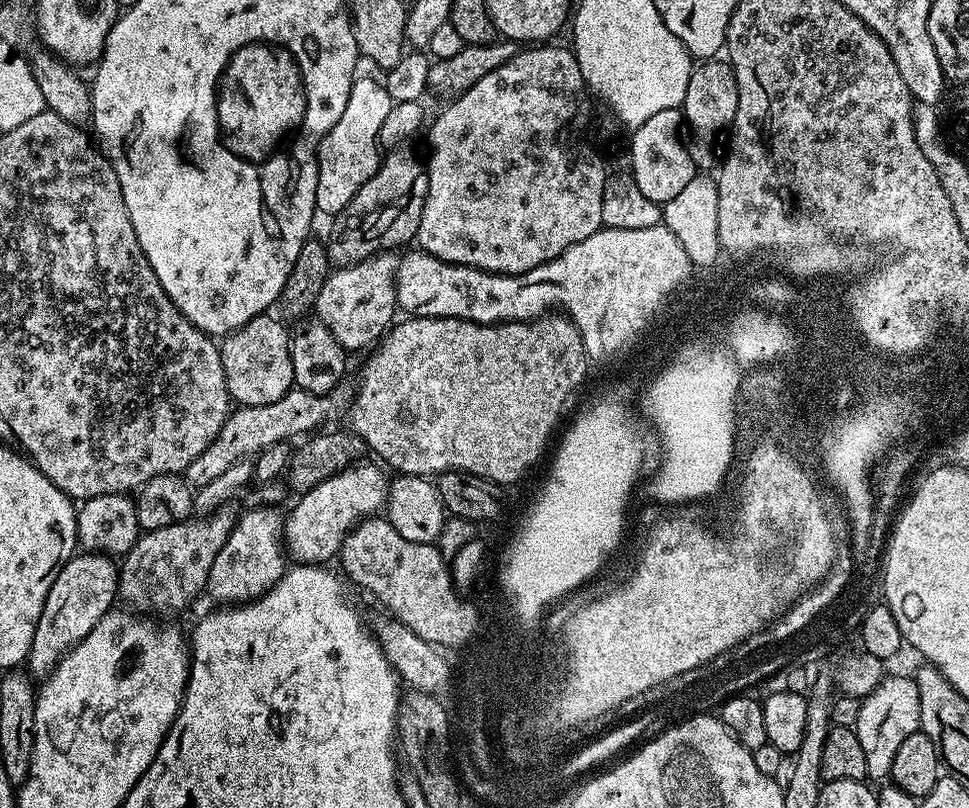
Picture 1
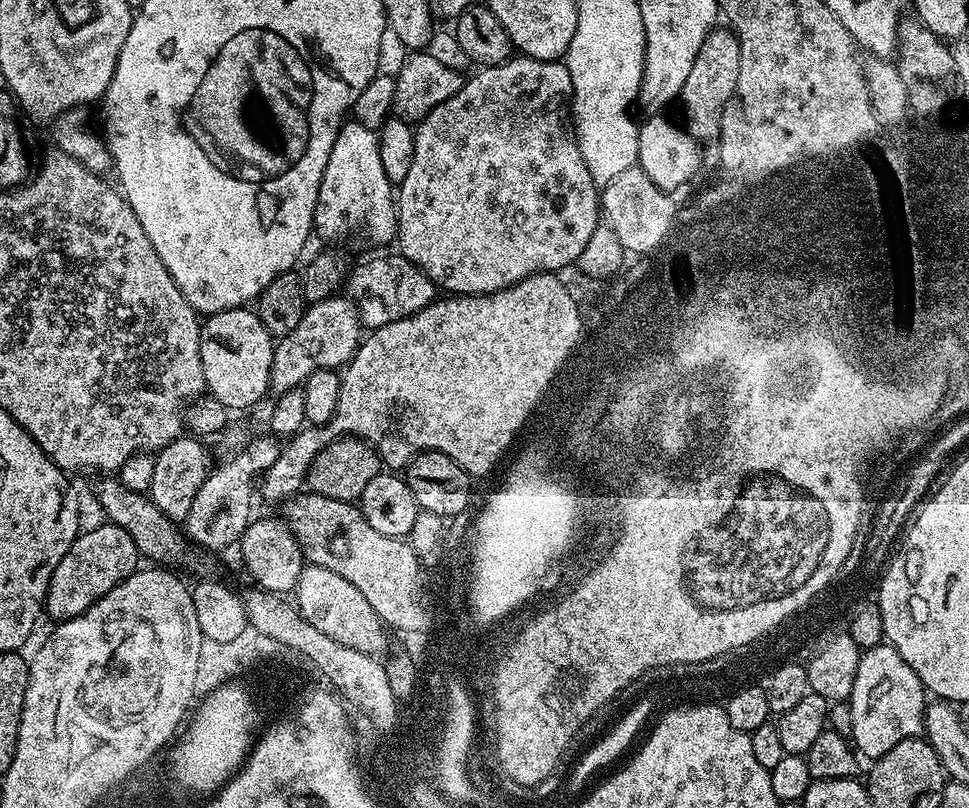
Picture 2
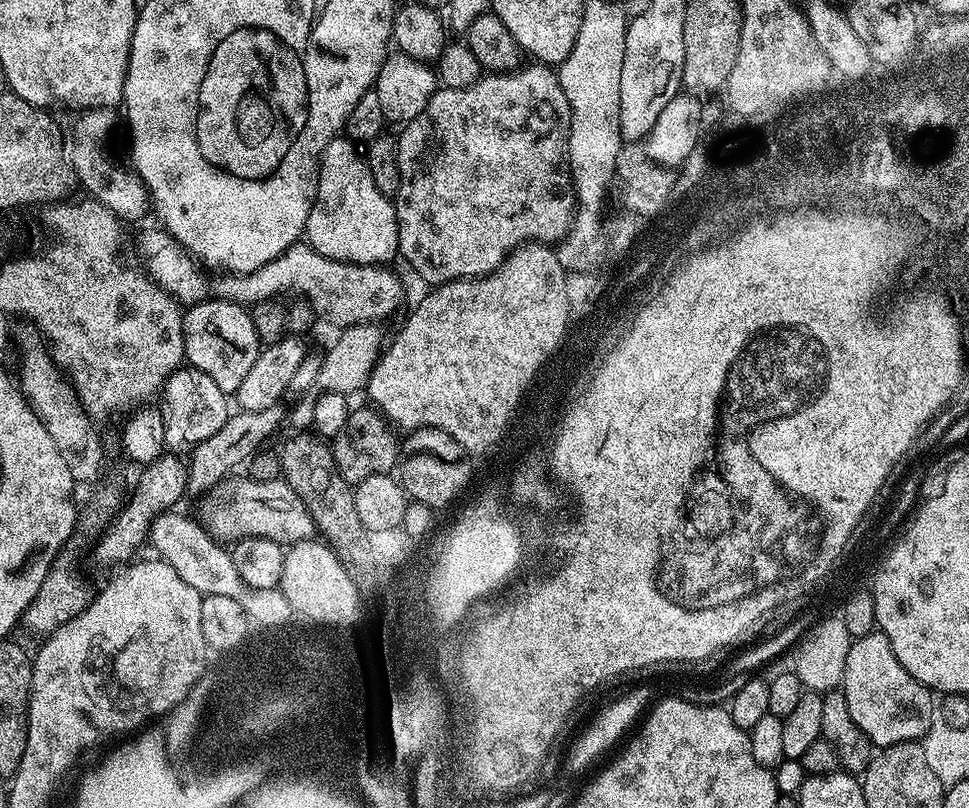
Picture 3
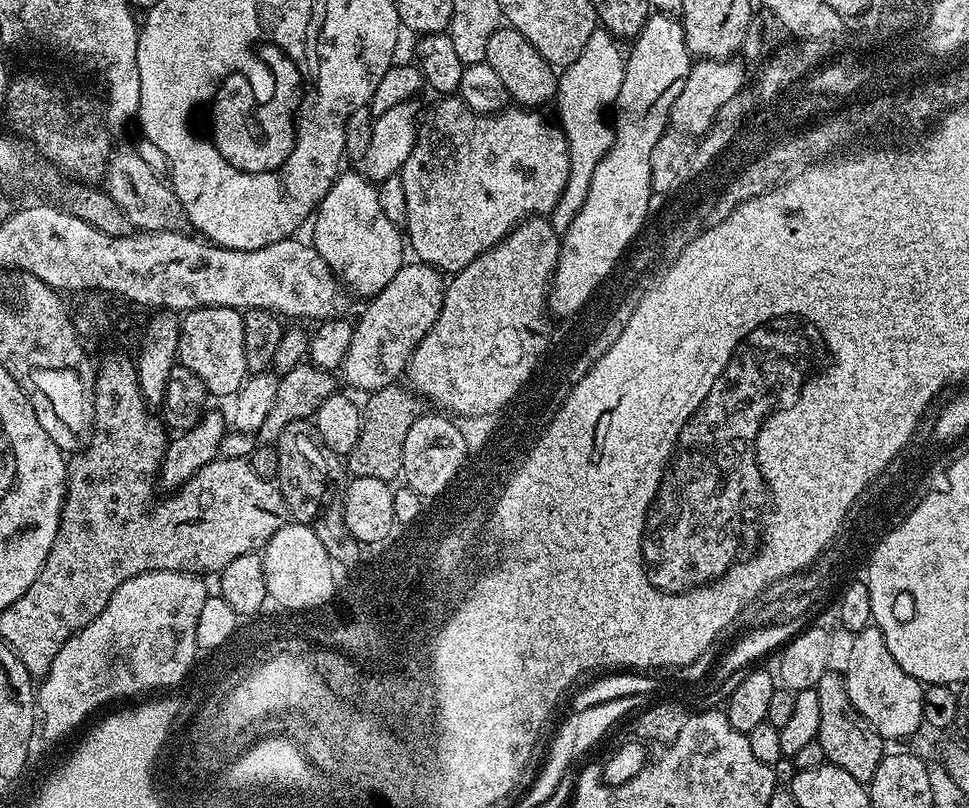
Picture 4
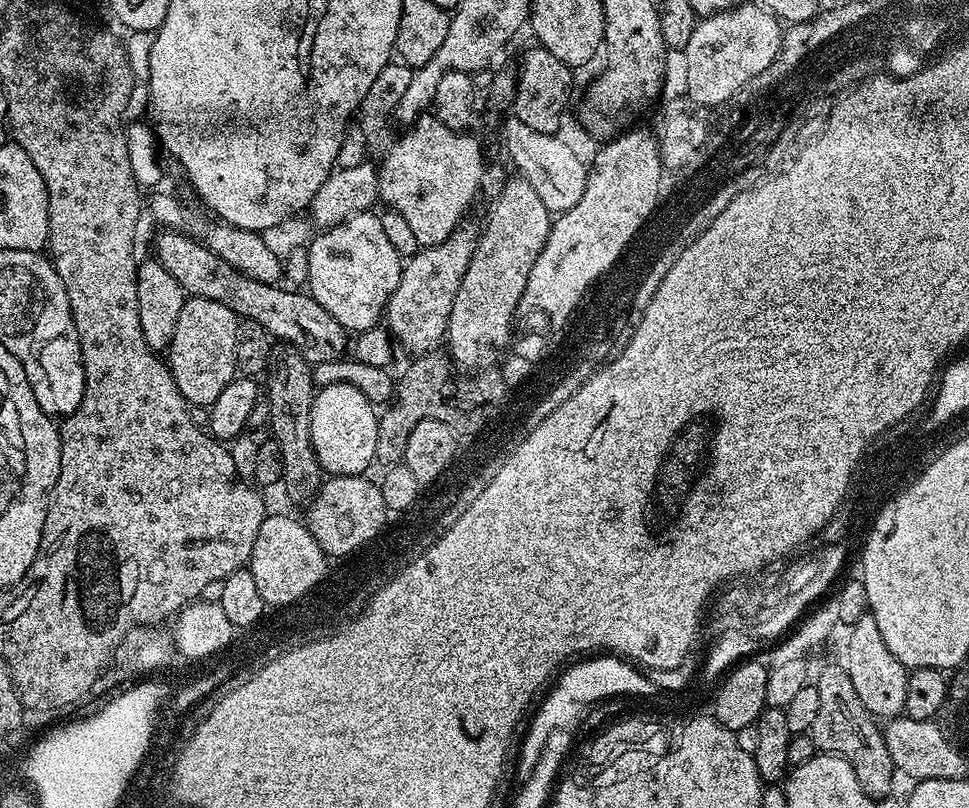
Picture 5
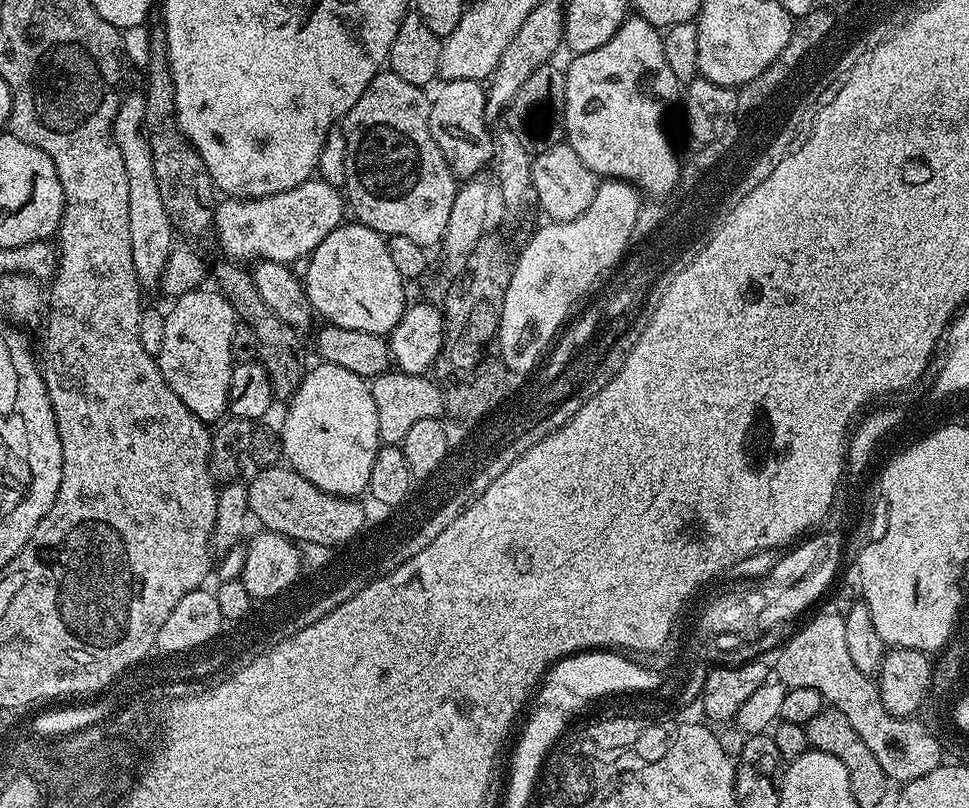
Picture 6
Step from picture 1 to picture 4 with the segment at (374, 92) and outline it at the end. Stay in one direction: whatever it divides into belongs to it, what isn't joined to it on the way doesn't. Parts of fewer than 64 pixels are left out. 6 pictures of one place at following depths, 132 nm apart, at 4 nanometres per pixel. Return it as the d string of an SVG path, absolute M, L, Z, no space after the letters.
M341 171L314 213L310 243L332 267L349 293L377 296L406 263L406 240L401 229L378 206L377 185L359 171Z

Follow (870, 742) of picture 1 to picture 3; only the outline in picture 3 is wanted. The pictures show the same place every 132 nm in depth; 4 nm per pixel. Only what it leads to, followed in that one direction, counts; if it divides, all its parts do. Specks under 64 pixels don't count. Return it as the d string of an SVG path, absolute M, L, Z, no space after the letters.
M879 630L853 639L850 654L846 654L846 670L842 691L850 715L858 722L858 730L877 748L889 748L898 742L914 740L920 742L931 726L932 692L924 684L919 684L898 662L890 638Z

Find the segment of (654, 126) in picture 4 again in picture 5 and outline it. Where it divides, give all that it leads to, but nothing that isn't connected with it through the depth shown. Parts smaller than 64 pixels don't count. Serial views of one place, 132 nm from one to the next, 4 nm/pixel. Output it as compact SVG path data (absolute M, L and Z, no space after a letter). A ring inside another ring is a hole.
M644 128L628 131L613 136L590 160L588 181L581 201L553 219L542 254L538 254L538 262L534 262L526 278L526 290L522 290L522 298L516 307L514 328L527 354L541 352L546 337L557 333L560 320L564 320L568 309L576 303L584 284L592 280L596 272L608 268L609 261L620 251L621 245L637 229L647 212L660 203L662 169L656 140ZM622 214L634 222L616 222L622 220Z

